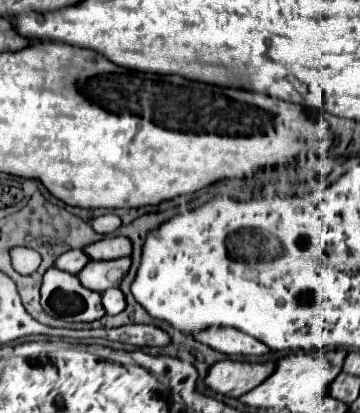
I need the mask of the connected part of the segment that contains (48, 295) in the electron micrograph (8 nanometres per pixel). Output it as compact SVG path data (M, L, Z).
M49 268L43 276L41 304L49 316L67 322L93 322L105 316L101 294L87 290L77 276Z

